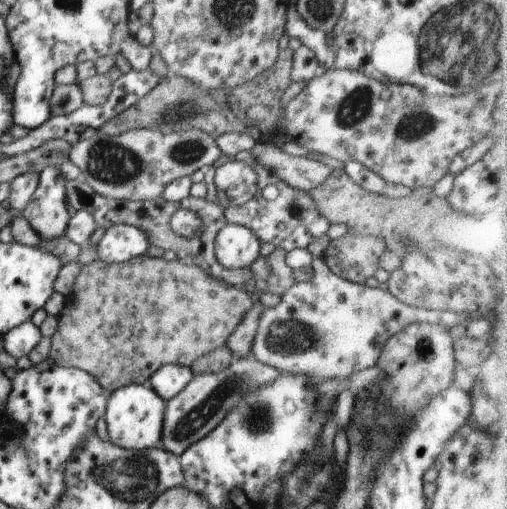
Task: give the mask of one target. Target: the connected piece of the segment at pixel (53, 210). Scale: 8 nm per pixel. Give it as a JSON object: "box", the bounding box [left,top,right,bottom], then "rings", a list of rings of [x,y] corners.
{"box":[20,167,70,241],"rings":[[[58,167],[41,170],[35,193],[20,213],[44,241],[60,238],[66,232],[70,214],[66,208],[65,182]]]}

